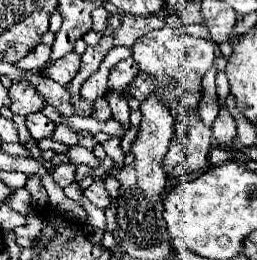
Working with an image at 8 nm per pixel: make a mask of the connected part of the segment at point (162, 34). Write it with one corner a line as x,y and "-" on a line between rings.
164,25
162,29
150,31
146,35
142,35
134,45
132,45
132,57
138,63
138,67
150,75
154,75
154,81
158,83
168,83
168,77
172,77
174,87
170,89
158,89
154,93
158,93
158,97
166,103
166,107
172,105
182,105
188,111
194,109
202,97
202,89
200,89
200,81
204,77
204,73
212,67
214,61
214,43
206,41
206,39
198,39
188,35
182,27
170,27

